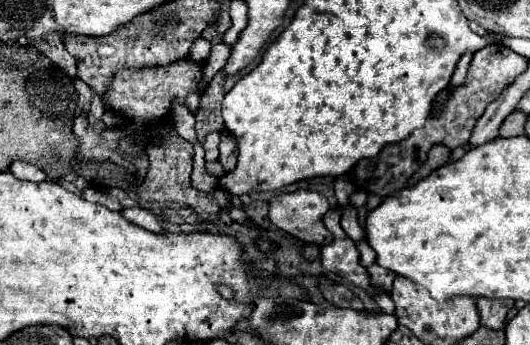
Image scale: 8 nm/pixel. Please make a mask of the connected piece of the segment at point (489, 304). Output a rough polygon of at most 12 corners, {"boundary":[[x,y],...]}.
{"boundary":[[476,299],[480,325],[502,329],[510,299]]}

